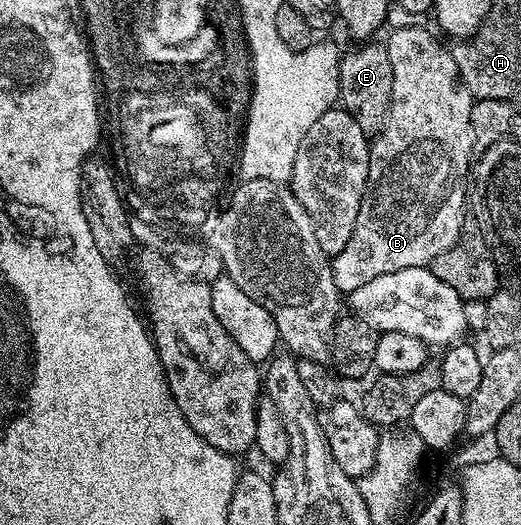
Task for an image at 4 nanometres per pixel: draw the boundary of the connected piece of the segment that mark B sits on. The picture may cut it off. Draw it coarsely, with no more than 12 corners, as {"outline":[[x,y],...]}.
{"outline":[[428,27],[392,29],[338,293],[453,241],[475,101]]}

